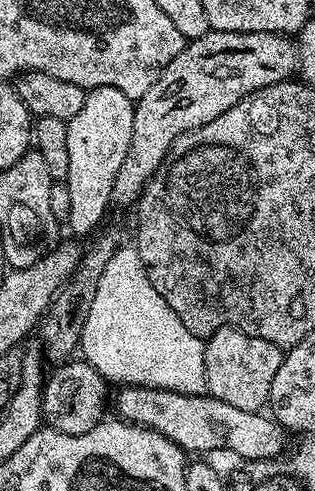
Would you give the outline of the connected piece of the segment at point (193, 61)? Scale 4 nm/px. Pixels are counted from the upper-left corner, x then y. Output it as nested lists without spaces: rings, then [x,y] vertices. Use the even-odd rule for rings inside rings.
[[[215,29],[209,33],[193,38],[193,40],[182,48],[180,55],[176,55],[176,59],[172,59],[172,63],[168,63],[162,68],[162,74],[158,76],[156,83],[152,83],[152,87],[148,87],[148,91],[144,91],[144,95],[137,98],[134,107],[134,118],[132,119],[132,143],[128,143],[128,155],[124,155],[124,163],[120,163],[120,171],[116,171],[116,181],[112,183],[111,202],[113,202],[115,206],[133,206],[138,198],[142,196],[142,189],[146,186],[146,182],[149,181],[150,176],[166,161],[168,151],[177,137],[184,135],[188,131],[192,131],[196,127],[200,127],[204,123],[212,123],[212,119],[216,119],[216,115],[224,115],[224,111],[228,111],[228,107],[236,107],[236,103],[240,103],[240,99],[252,95],[257,89],[272,87],[281,81],[289,81],[297,73],[298,46],[289,36],[281,33],[241,33],[240,31],[220,31],[219,29]]]

